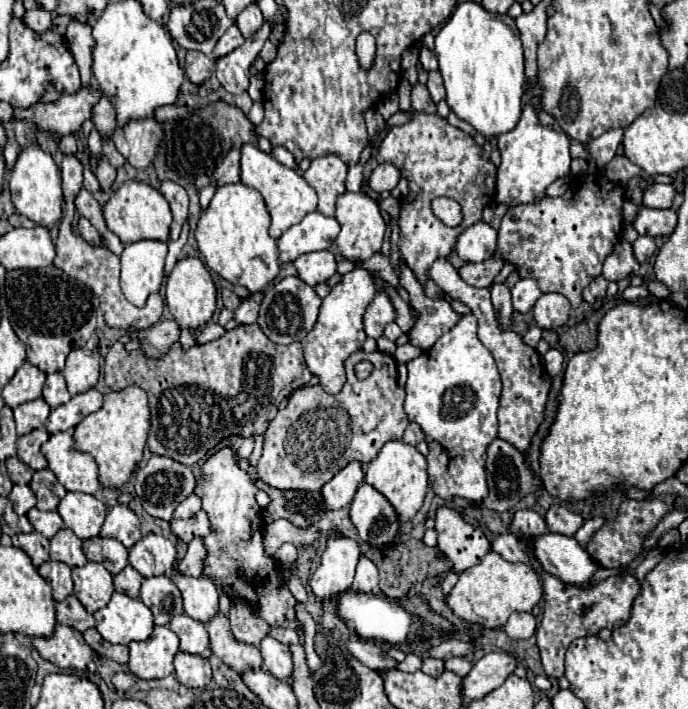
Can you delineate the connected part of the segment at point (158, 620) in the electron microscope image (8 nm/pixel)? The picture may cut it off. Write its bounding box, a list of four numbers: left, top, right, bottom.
[141,575,183,625]

